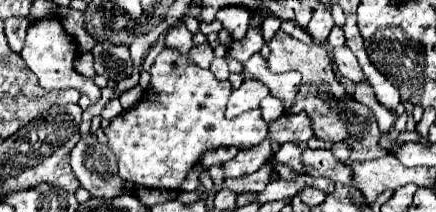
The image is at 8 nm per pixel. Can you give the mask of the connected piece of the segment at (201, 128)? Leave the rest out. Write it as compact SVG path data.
M164 48L150 68L150 84L144 90L142 100L112 118L110 126L104 130L104 134L108 136L108 146L118 158L118 174L128 182L146 188L178 190L186 180L188 172L202 160L208 150L216 150L222 146L236 146L238 150L248 150L260 144L268 136L268 124L262 118L262 110L256 108L228 120L224 116L224 110L230 94L232 84L228 80L218 80L212 76L210 70L202 70L196 64L190 64L188 58Z

